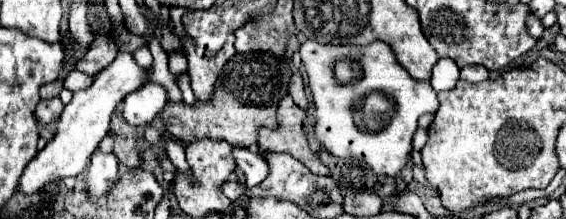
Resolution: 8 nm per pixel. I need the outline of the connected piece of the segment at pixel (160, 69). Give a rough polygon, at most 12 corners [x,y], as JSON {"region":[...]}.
{"region":[[151,35],[153,56],[151,81],[161,84],[171,101],[182,93],[169,71],[169,58],[159,39]]}

